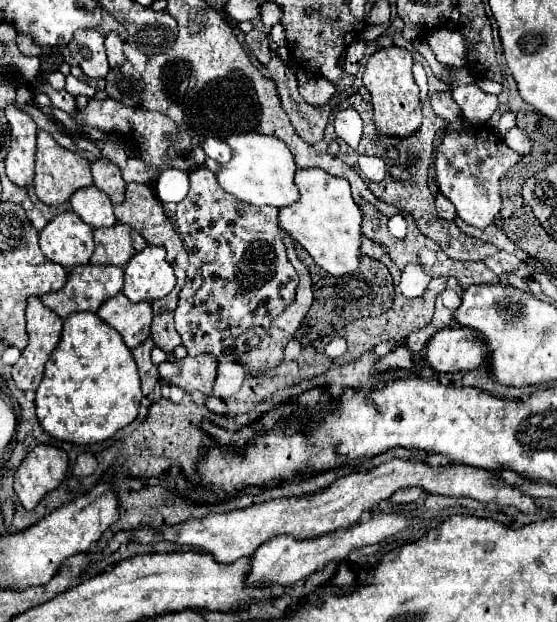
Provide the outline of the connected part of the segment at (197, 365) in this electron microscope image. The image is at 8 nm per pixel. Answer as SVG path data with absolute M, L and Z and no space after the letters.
M212 354L186 356L182 360L168 360L158 366L160 378L172 386L180 386L186 392L202 392L212 396L212 386L216 380L216 358Z

